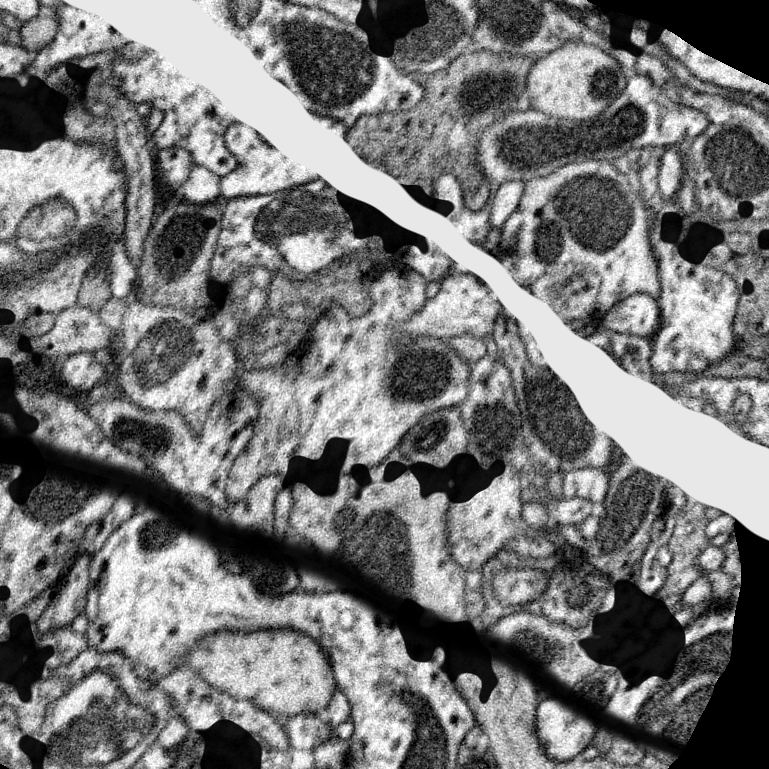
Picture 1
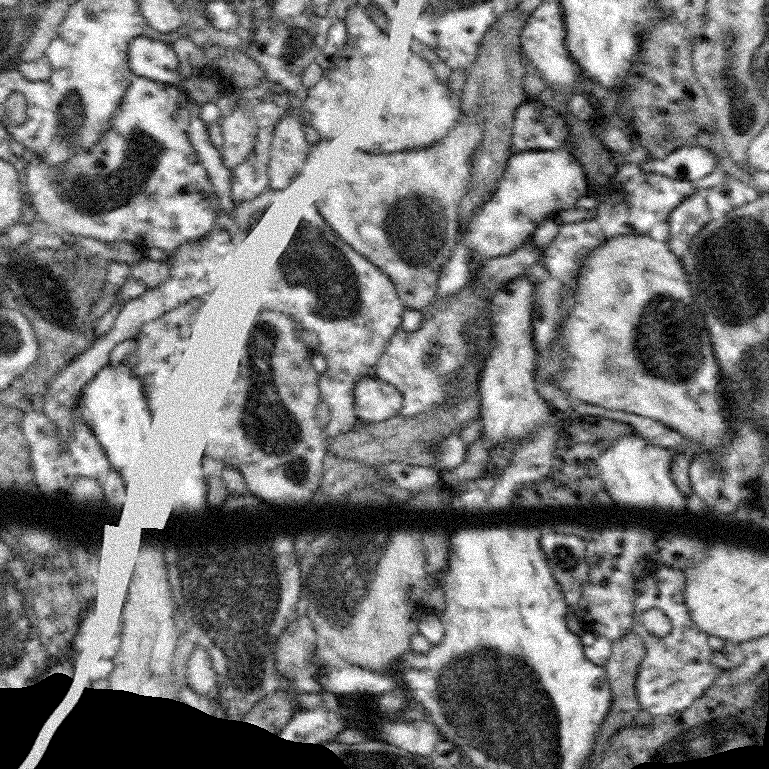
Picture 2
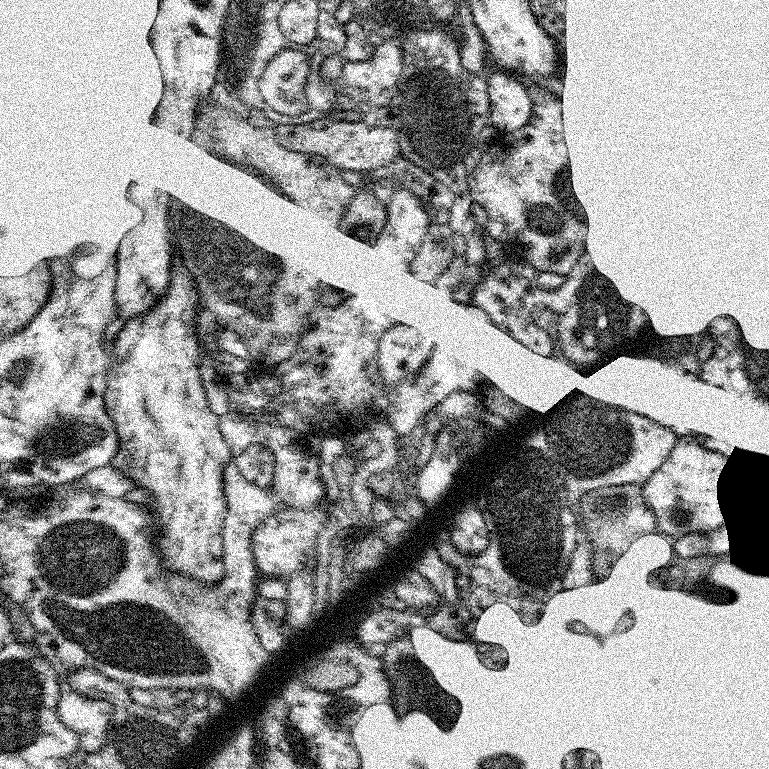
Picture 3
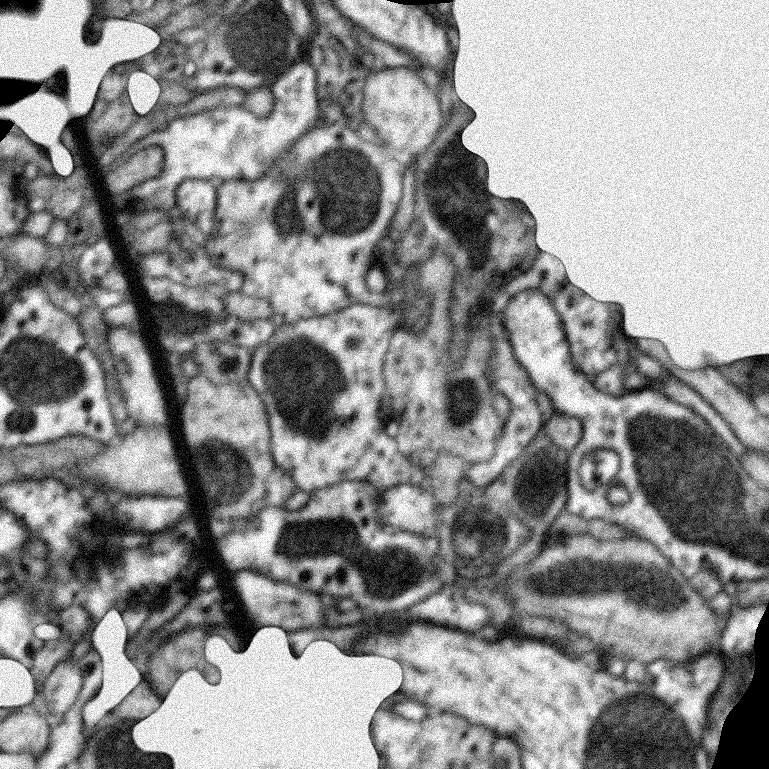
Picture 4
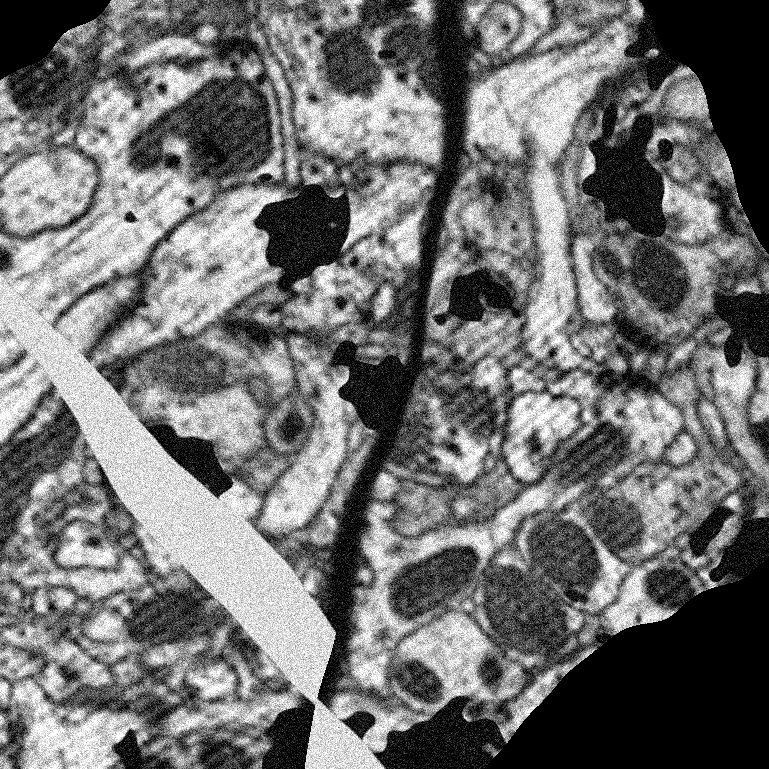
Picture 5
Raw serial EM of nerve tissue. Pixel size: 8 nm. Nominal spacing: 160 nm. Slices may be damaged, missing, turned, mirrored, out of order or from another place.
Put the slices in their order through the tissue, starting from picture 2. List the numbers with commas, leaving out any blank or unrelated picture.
2, 4, 1, 3, 5

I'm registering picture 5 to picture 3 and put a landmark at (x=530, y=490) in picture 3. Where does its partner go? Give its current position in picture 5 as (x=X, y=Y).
(x=569, y=480)

